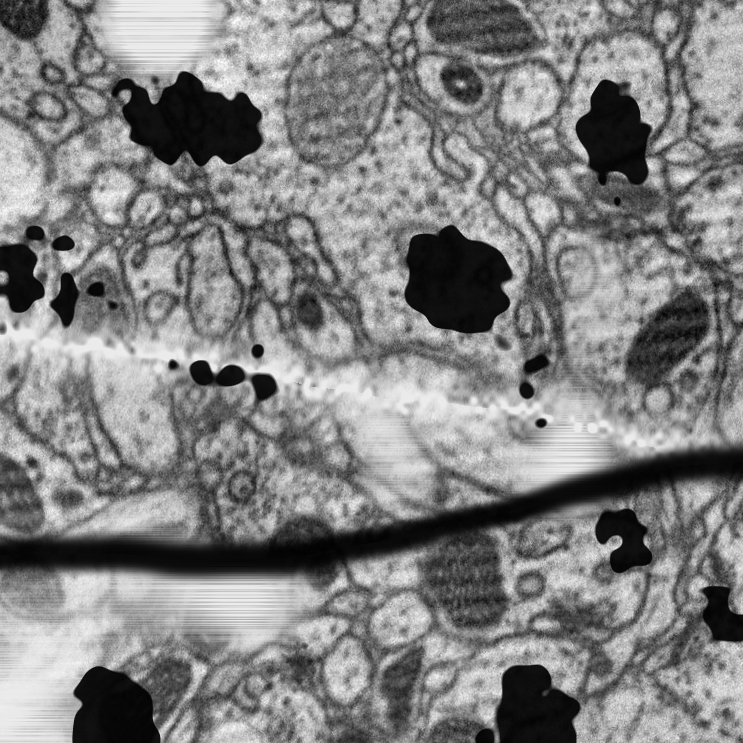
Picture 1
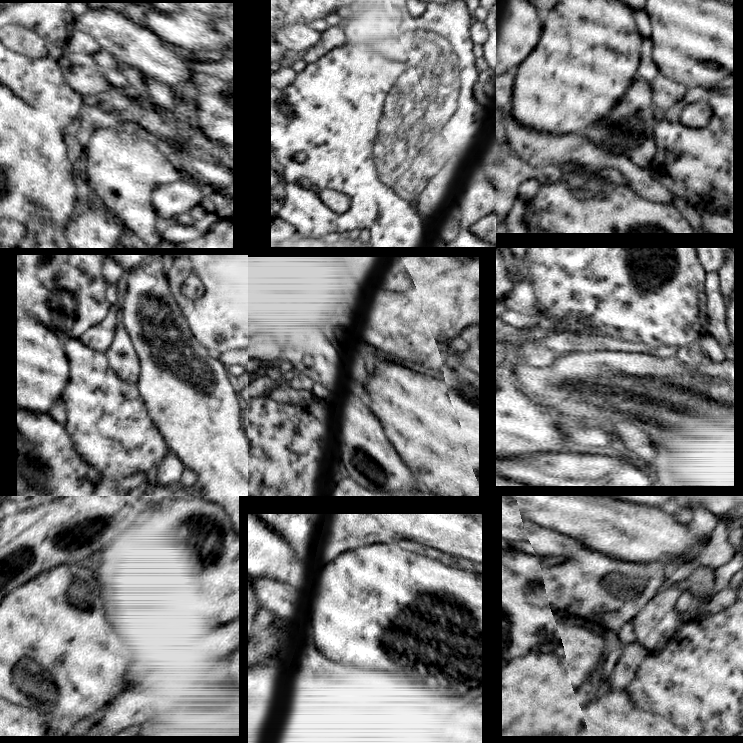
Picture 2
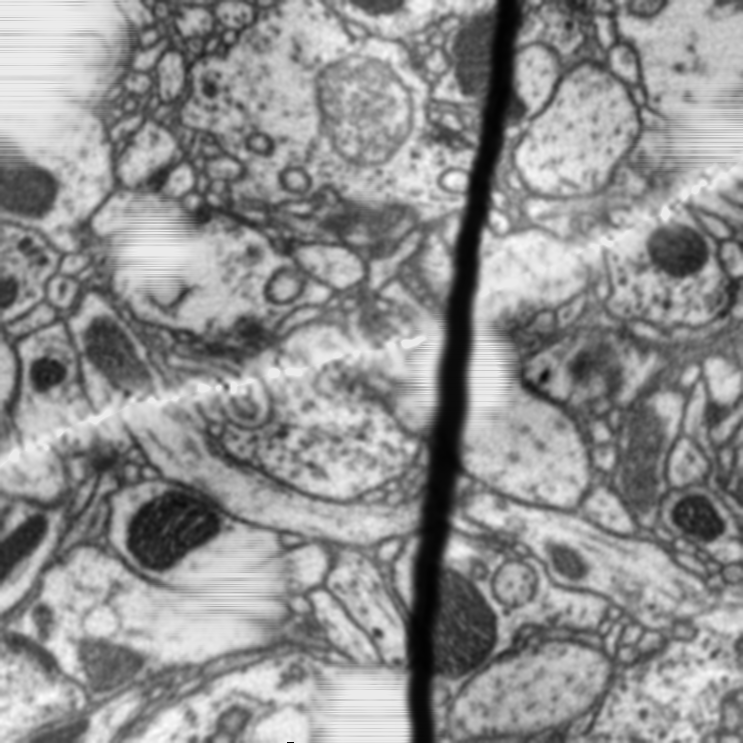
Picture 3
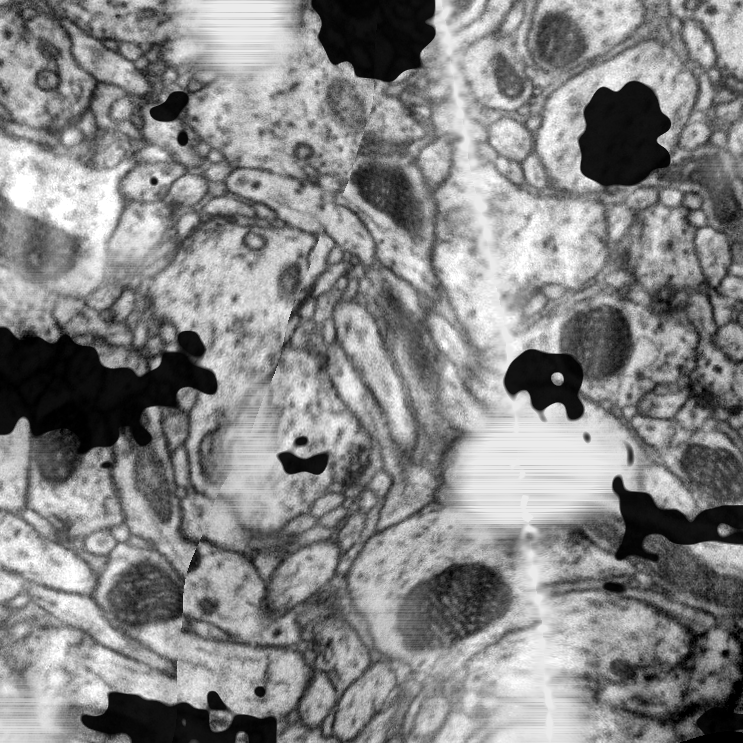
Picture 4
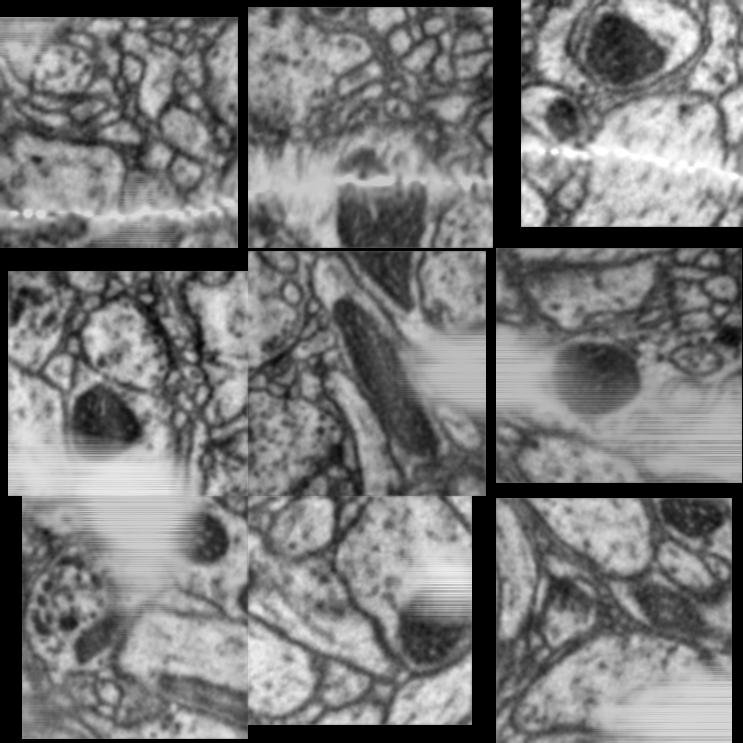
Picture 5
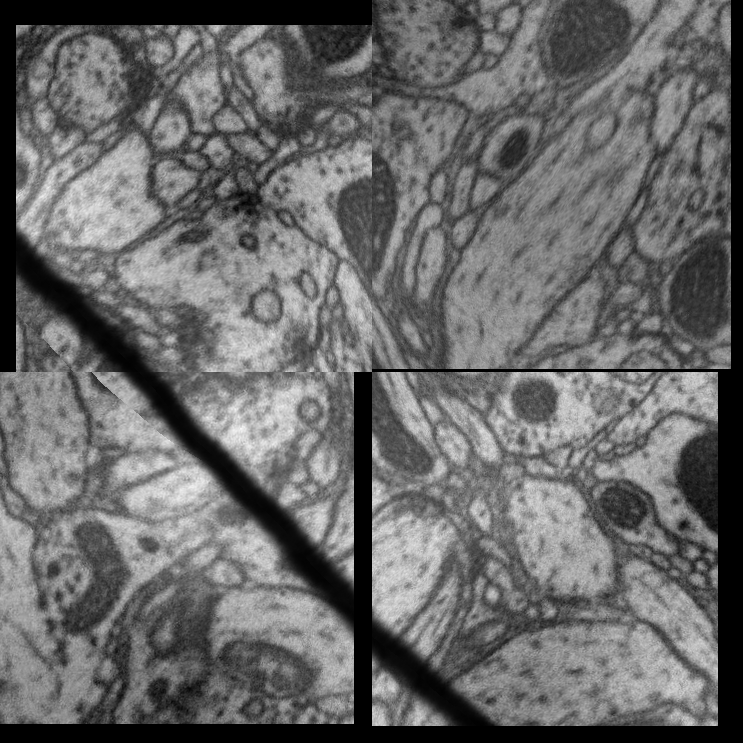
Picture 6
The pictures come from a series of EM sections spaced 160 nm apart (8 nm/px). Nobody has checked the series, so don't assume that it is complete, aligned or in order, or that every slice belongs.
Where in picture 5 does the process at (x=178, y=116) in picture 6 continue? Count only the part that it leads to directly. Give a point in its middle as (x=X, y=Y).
(x=155, y=91)

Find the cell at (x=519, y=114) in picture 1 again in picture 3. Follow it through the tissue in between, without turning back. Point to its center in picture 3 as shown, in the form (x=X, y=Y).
(x=521, y=85)

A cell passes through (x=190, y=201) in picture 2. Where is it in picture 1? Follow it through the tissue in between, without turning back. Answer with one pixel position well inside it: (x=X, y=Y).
(x=147, y=206)

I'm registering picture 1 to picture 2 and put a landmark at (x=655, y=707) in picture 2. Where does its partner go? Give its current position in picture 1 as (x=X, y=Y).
(x=666, y=714)

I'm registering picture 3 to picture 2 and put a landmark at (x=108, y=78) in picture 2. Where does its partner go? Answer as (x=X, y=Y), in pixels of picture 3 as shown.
(x=143, y=88)

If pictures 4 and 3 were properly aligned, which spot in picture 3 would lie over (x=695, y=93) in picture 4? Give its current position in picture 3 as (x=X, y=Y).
(x=640, y=128)

